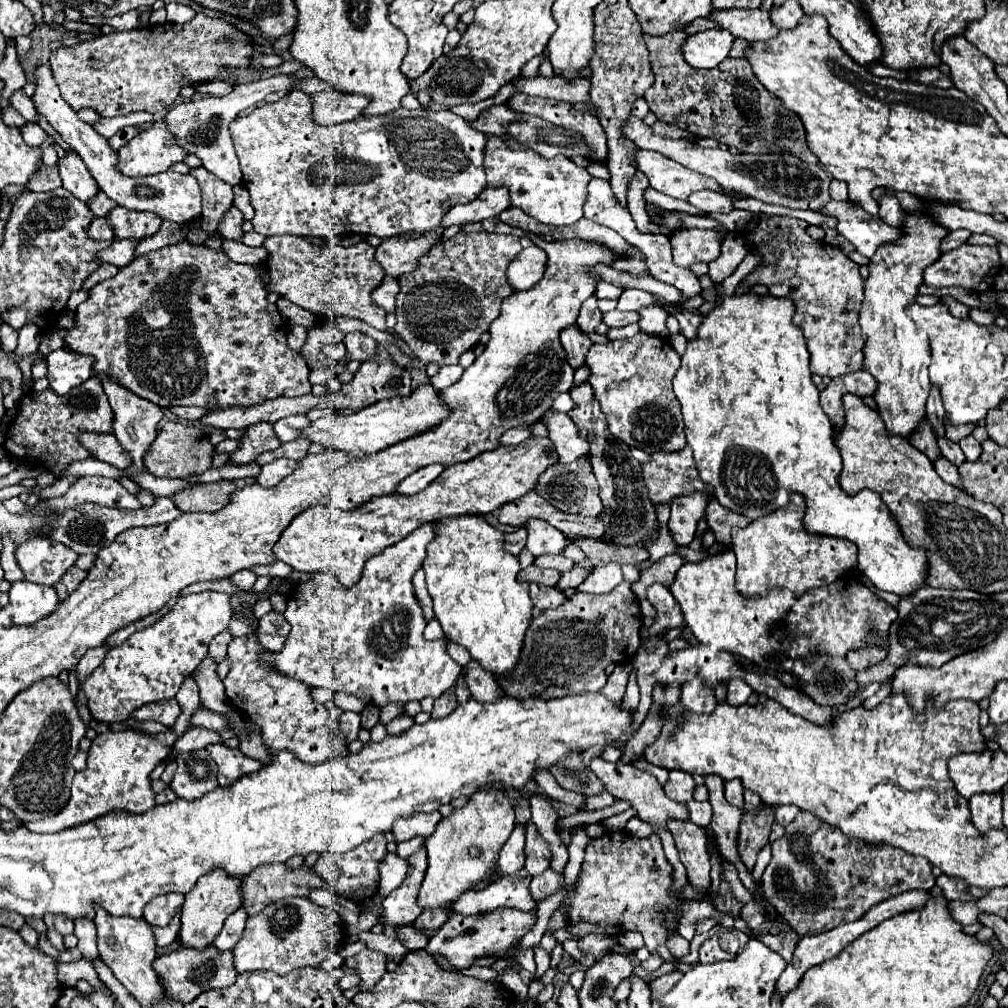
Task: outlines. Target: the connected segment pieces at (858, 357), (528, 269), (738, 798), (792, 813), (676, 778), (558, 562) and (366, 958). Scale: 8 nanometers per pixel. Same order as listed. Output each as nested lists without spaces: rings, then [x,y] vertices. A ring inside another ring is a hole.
[[[758,214],[758,224],[754,224],[752,234],[758,234],[758,246],[750,246],[752,254],[760,256],[760,264],[742,280],[742,286],[750,288],[754,284],[764,284],[770,296],[790,298],[796,306],[794,324],[804,332],[808,352],[810,352],[810,370],[818,376],[842,376],[862,368],[862,330],[858,324],[858,312],[862,306],[864,280],[858,272],[858,264],[852,262],[838,246],[816,242],[806,232],[808,222],[790,218],[790,216],[774,216],[774,214]]]
[[[538,246],[524,248],[518,258],[508,264],[506,278],[514,292],[522,292],[532,288],[544,274],[546,268],[546,252]]]
[[[732,778],[732,780],[726,782],[726,794],[724,796],[726,796],[726,800],[732,806],[744,808],[744,796],[742,796],[742,792],[744,792],[744,786],[742,786],[742,782],[738,778]]]
[[[786,804],[786,806],[776,806],[776,812],[774,812],[774,818],[778,824],[782,826],[788,826],[796,816],[800,814],[800,810],[792,804]]]
[[[670,770],[670,776],[668,776],[668,782],[664,784],[664,792],[670,800],[674,802],[680,802],[680,804],[686,804],[692,800],[692,794],[694,794],[694,780],[688,772],[684,770]]]
[[[538,556],[538,558],[534,558],[532,566],[536,566],[536,568],[556,568],[560,572],[570,572],[574,562],[566,556]]]
[[[362,950],[360,954],[348,958],[344,964],[360,976],[360,984],[358,984],[360,992],[372,990],[386,974],[386,956],[374,950]]]

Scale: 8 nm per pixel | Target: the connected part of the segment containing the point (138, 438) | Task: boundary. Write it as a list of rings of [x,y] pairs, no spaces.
[[[102,378],[102,384],[104,384],[104,392],[106,392],[108,400],[110,400],[112,412],[114,412],[114,424],[112,424],[114,436],[118,438],[120,446],[122,446],[122,448],[130,454],[130,458],[132,458],[130,466],[128,466],[124,472],[126,472],[126,474],[146,472],[144,454],[146,454],[146,450],[150,448],[150,444],[154,442],[154,438],[156,438],[156,434],[158,434],[158,432],[156,432],[156,426],[158,426],[158,422],[162,420],[162,408],[156,406],[154,402],[148,402],[148,400],[144,400],[144,398],[134,396],[132,392],[128,392],[126,388],[114,384],[112,380]]]

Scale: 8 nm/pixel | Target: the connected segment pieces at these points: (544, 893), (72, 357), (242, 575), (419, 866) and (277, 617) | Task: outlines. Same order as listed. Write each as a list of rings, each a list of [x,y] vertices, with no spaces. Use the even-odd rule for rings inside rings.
[[[546,868],[542,874],[532,876],[530,894],[532,894],[536,906],[538,906],[544,898],[556,894],[556,892],[562,888],[562,884],[564,884],[564,874],[556,872],[554,868]]]
[[[64,348],[48,354],[46,364],[48,364],[46,378],[50,382],[50,388],[60,396],[92,376],[90,356],[78,356],[74,352],[66,352]]]
[[[242,570],[242,572],[232,574],[230,580],[234,582],[236,588],[240,588],[240,590],[250,590],[250,588],[254,586],[254,582],[256,582],[256,576],[254,576],[250,570]]]
[[[424,848],[414,852],[414,856],[410,856],[408,862],[410,862],[410,870],[408,870],[404,882],[396,890],[392,890],[390,896],[384,898],[384,902],[382,902],[382,906],[384,906],[384,934],[390,938],[396,938],[398,928],[410,926],[422,912],[416,904],[416,896],[418,896],[418,886],[422,884],[424,874],[426,874]]]
[[[272,610],[272,612],[264,614],[258,620],[258,634],[256,634],[256,638],[270,652],[282,650],[288,634],[290,634],[290,624],[286,622],[282,612],[274,612]]]

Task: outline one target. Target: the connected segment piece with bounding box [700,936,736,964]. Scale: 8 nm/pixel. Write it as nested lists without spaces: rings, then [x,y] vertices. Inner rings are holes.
[[[712,936],[708,938],[702,946],[700,946],[700,964],[712,964],[712,962],[720,962],[720,960],[732,960],[736,954],[730,954],[726,950],[720,948],[720,938]]]

